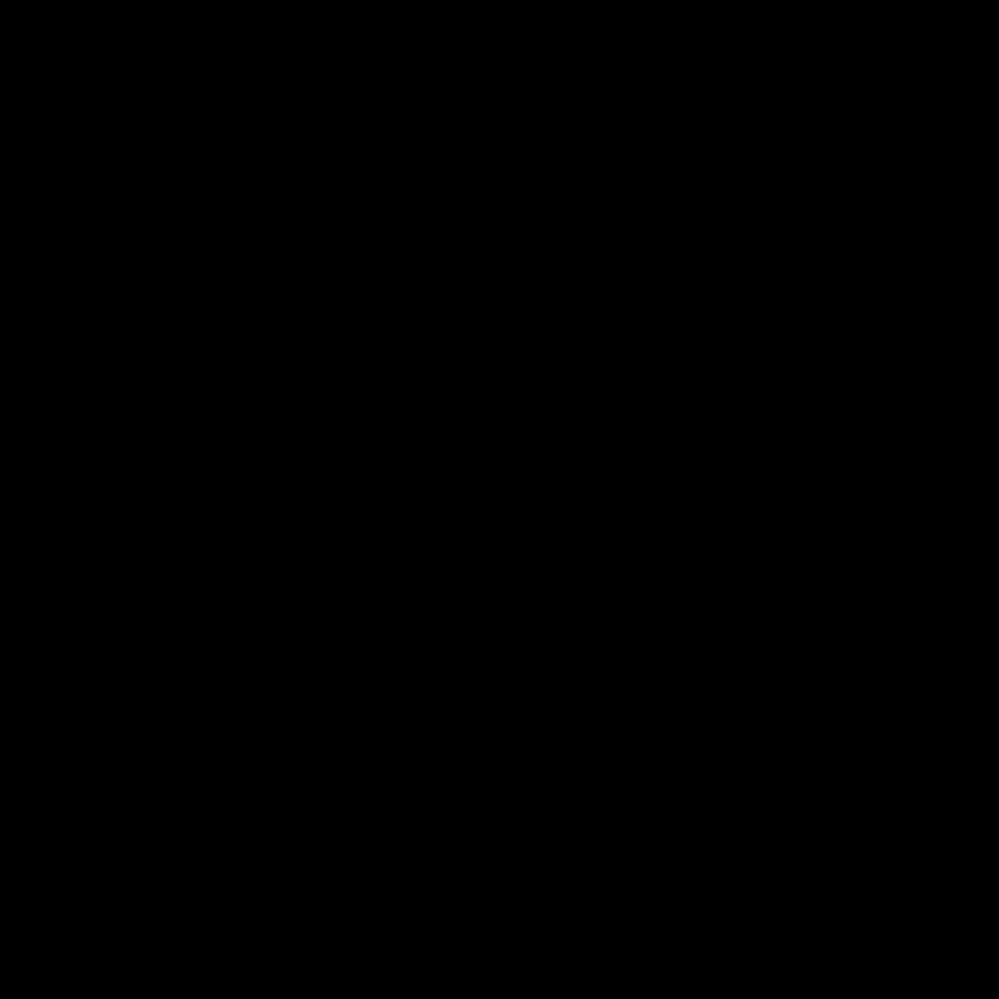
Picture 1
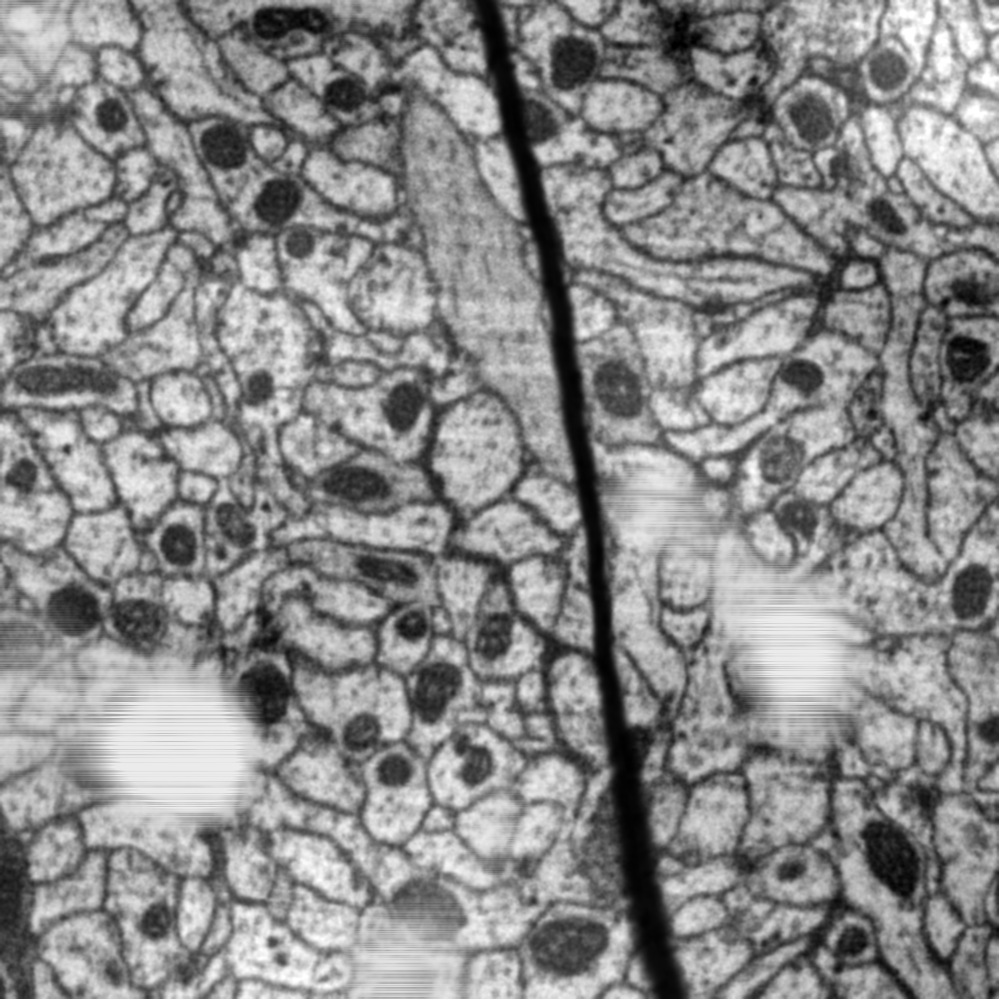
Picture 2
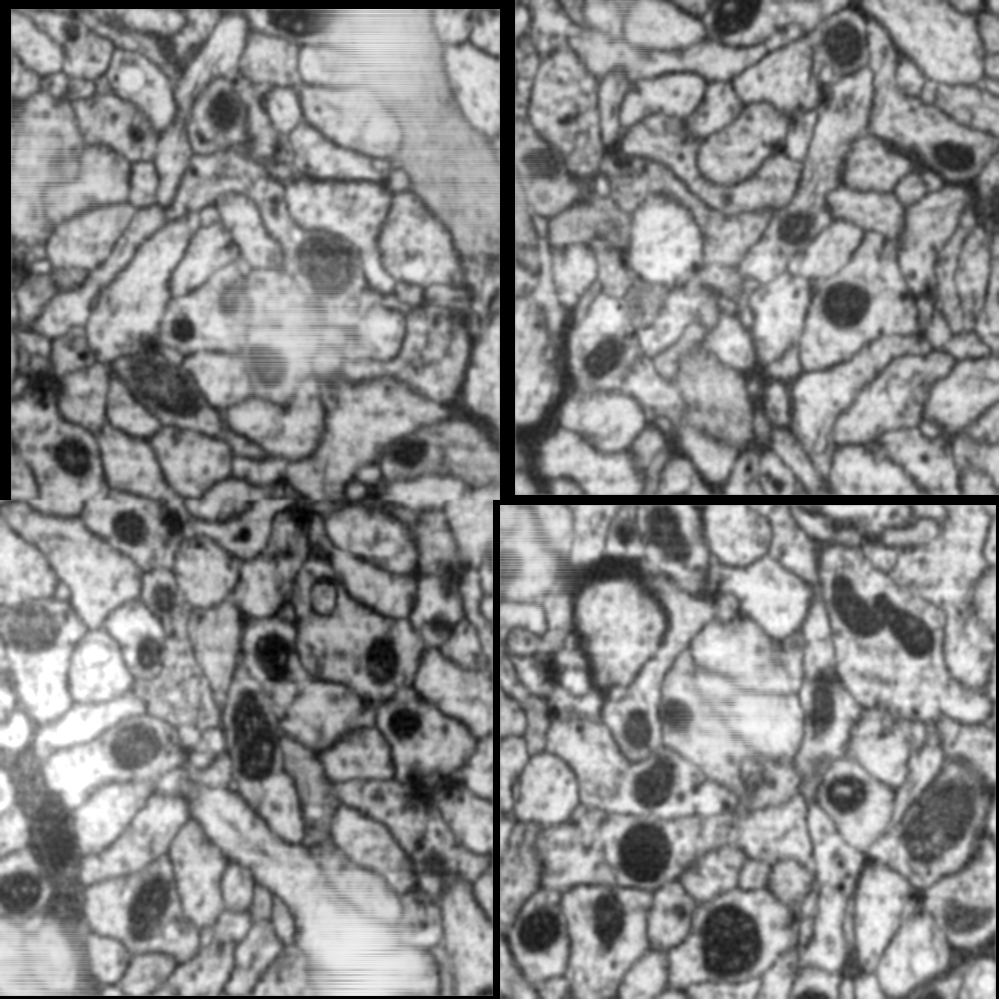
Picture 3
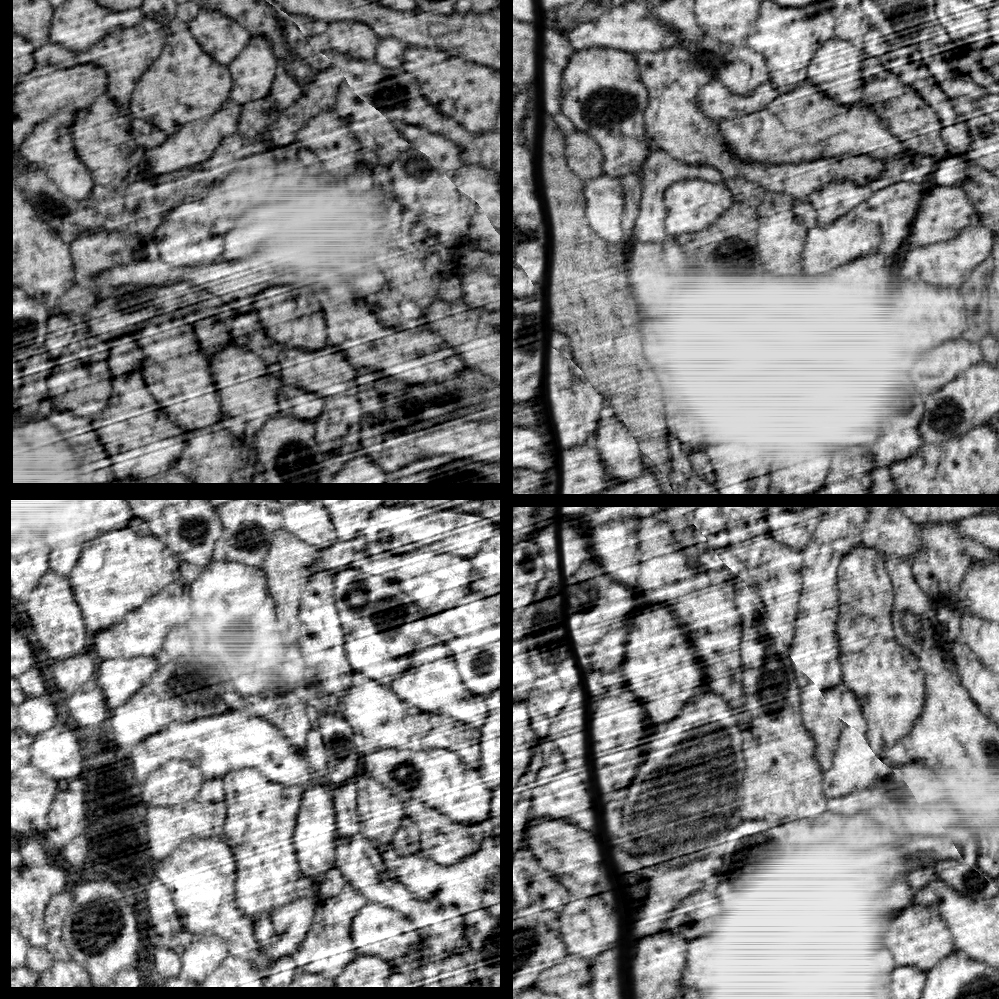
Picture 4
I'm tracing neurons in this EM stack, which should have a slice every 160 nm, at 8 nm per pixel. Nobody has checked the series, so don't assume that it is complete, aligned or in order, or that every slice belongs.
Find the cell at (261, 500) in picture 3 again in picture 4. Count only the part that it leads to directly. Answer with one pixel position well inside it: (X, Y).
(339, 427)

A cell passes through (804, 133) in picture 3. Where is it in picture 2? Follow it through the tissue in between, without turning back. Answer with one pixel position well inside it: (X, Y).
(796, 169)

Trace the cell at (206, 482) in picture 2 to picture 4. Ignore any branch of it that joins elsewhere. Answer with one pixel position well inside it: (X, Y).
(296, 403)

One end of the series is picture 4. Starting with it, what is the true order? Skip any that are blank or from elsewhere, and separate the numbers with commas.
4, 2, 3

